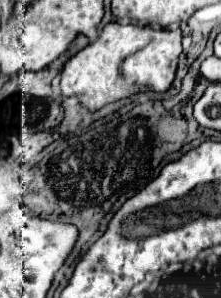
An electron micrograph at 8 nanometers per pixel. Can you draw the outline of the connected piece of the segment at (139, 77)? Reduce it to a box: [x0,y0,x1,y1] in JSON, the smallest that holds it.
[60,19,183,111]

